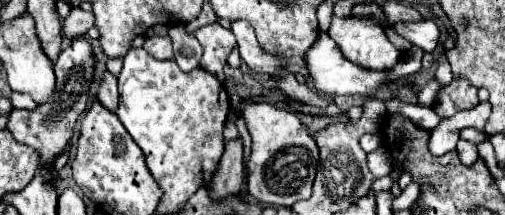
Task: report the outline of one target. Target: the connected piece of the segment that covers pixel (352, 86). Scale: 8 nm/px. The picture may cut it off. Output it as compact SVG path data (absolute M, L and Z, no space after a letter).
M320 33L320 37L316 39L316 45L312 45L312 49L308 49L306 53L306 65L310 69L310 75L314 79L314 87L318 93L322 95L366 95L366 97L374 97L376 91L380 87L388 87L388 71L372 71L372 69L360 69L360 65L344 59L340 55L340 49L336 47L336 43L332 43L332 39L328 37L328 33Z

